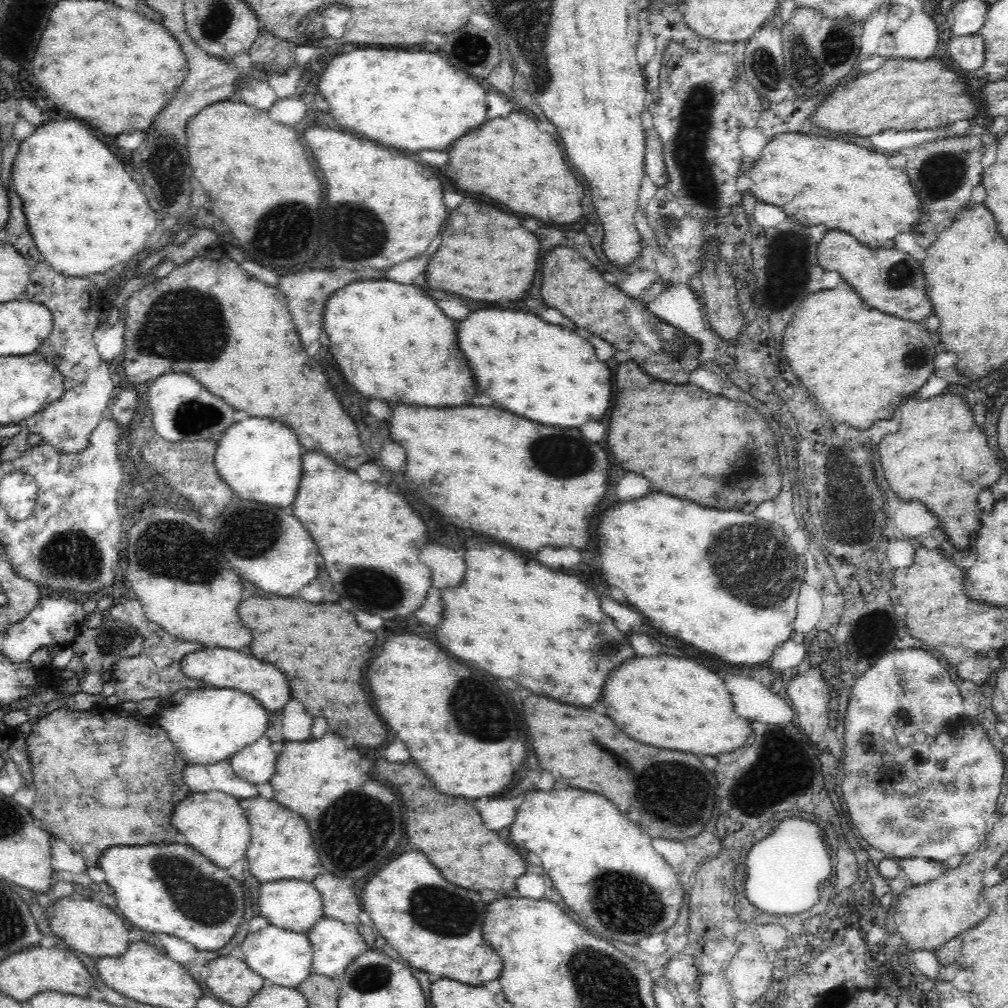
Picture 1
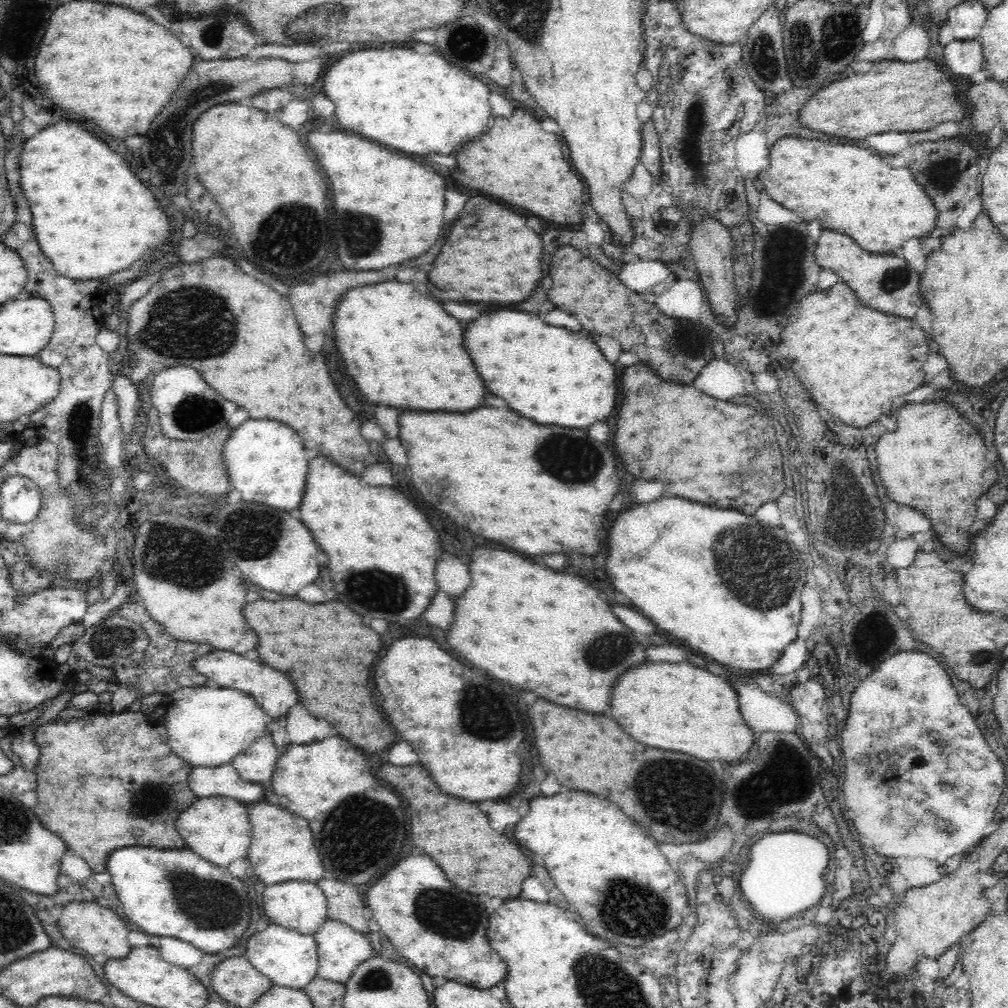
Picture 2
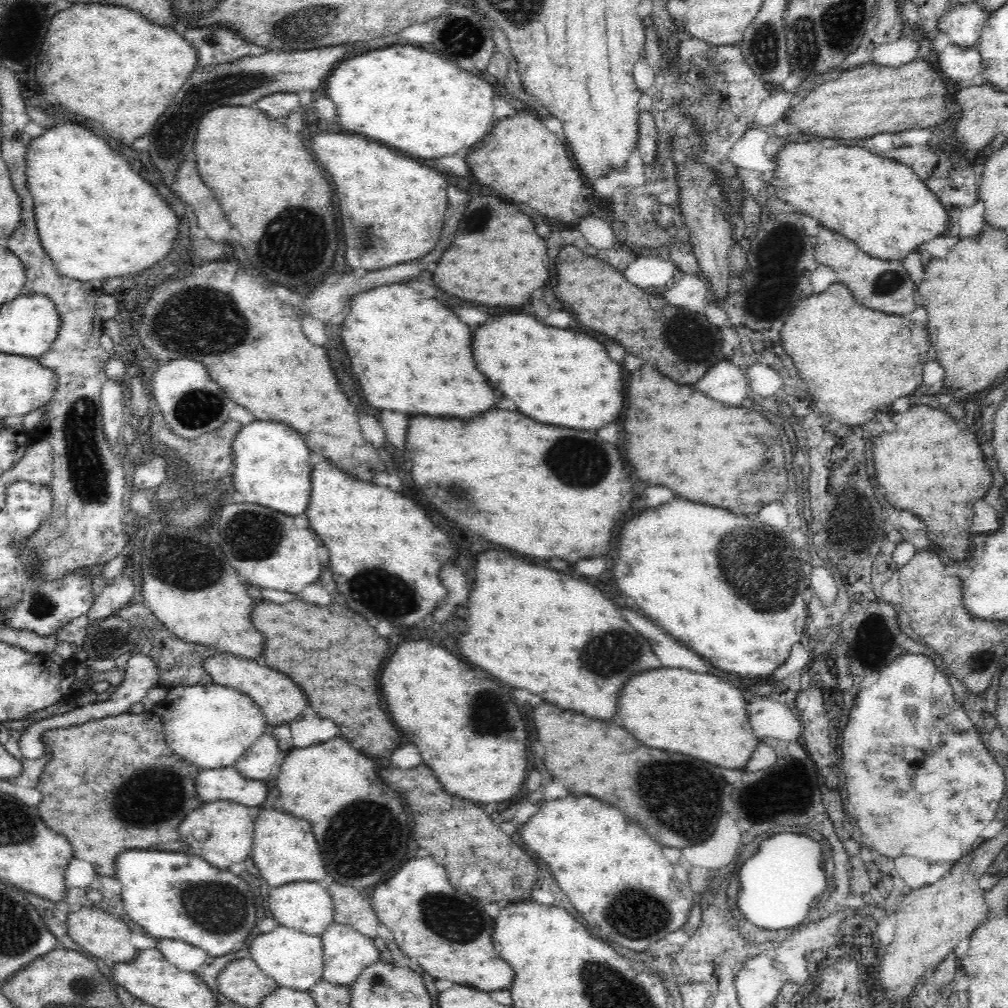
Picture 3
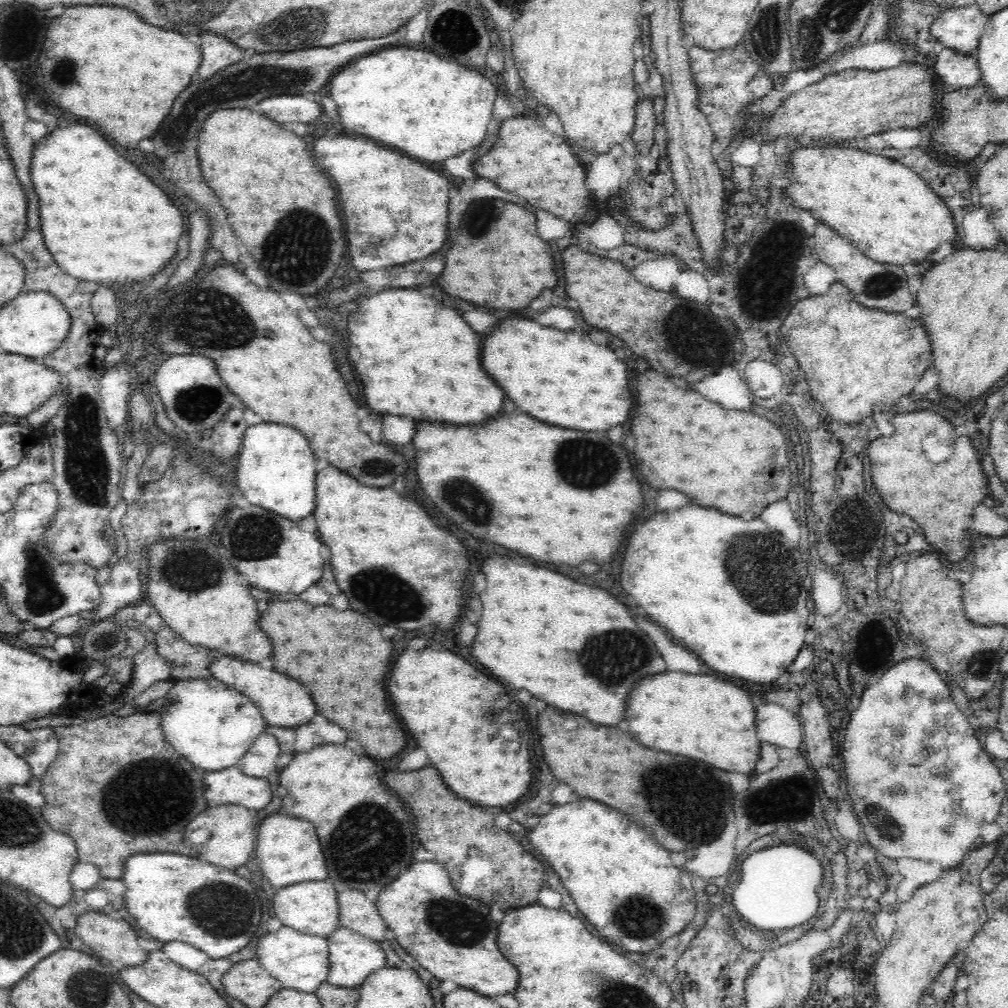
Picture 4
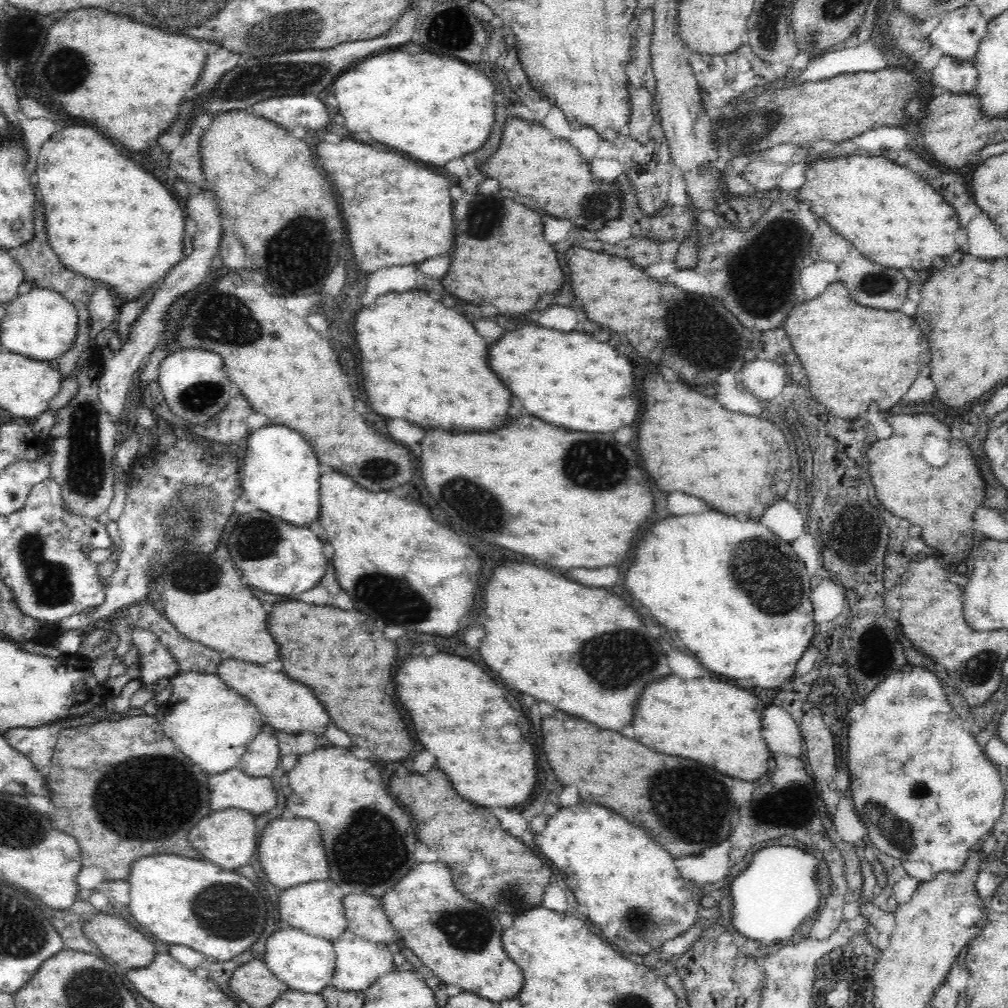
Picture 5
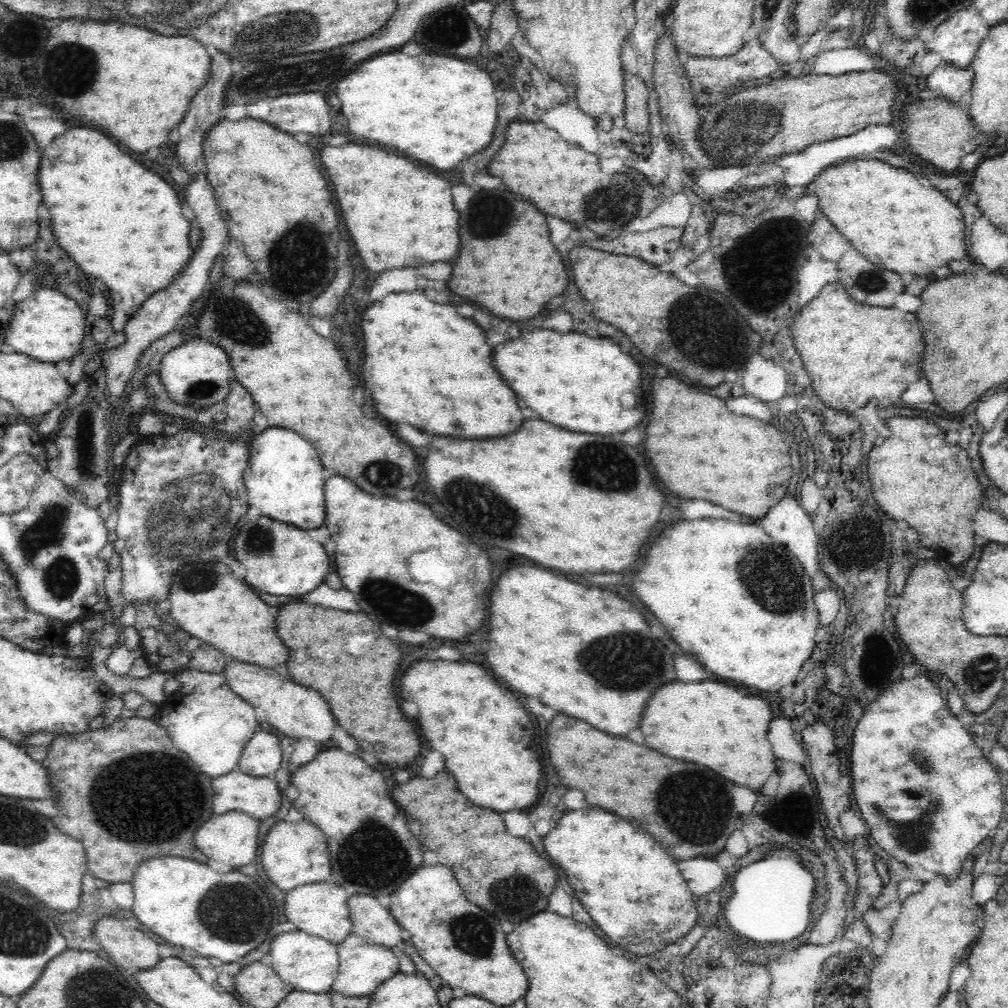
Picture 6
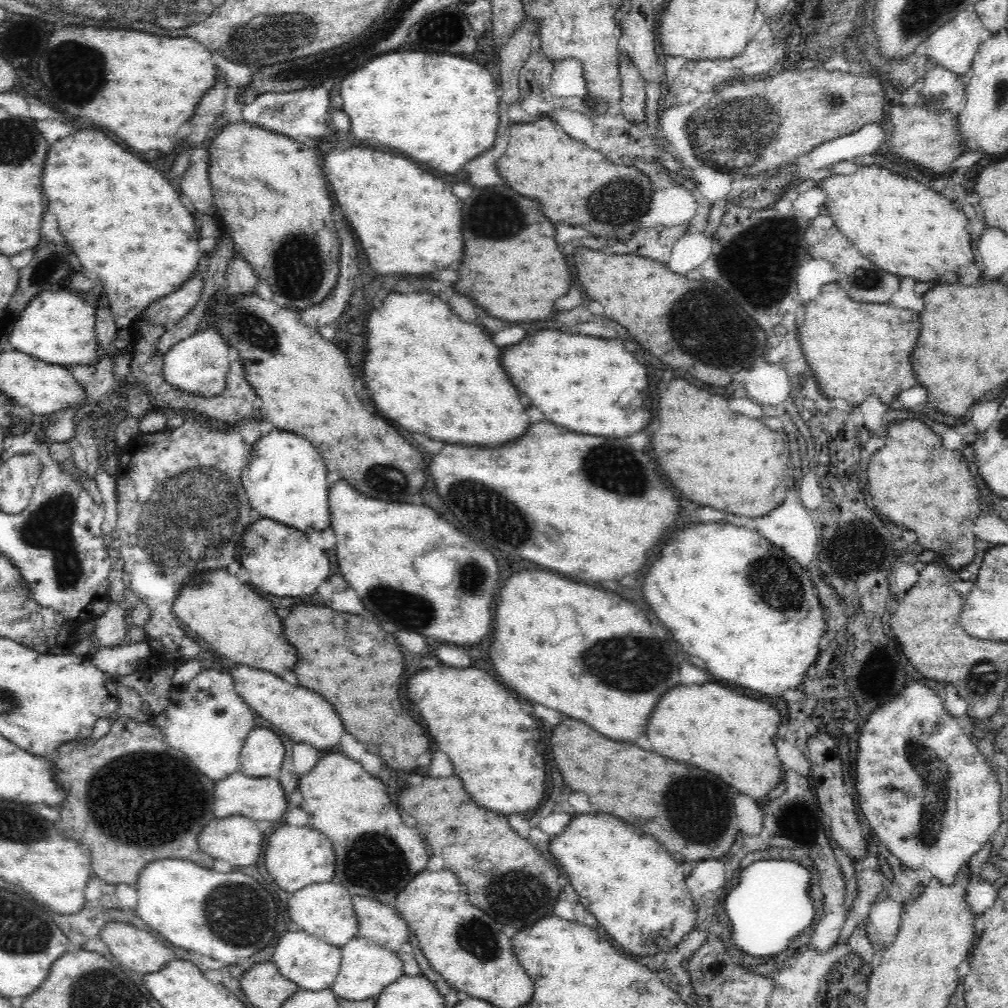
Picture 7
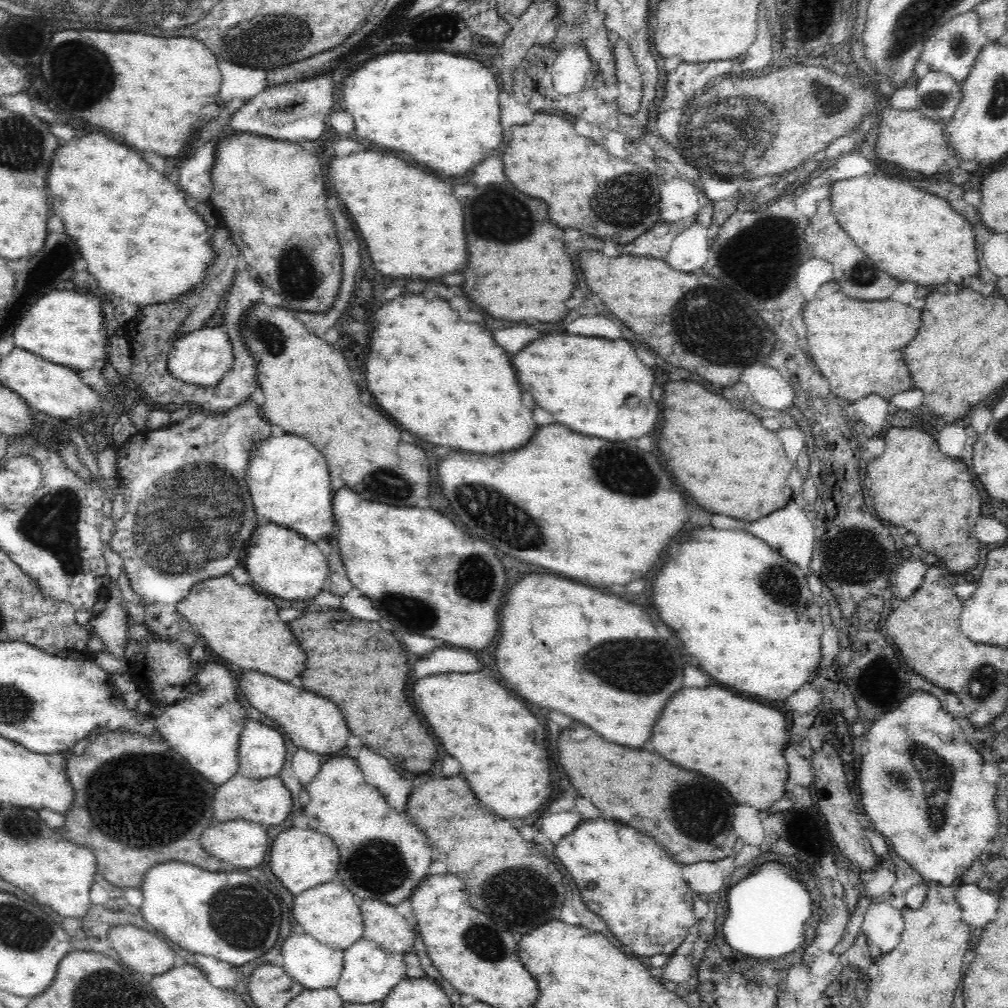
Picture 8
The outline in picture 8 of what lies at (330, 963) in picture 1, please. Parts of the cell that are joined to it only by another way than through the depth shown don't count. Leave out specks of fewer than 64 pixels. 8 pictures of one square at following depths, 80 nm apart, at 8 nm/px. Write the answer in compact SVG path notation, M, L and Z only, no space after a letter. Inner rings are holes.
M368 939L356 940L348 948L344 948L342 954L342 972L334 988L343 1002L352 1004L380 1002L386 998L390 988L406 977L403 954L390 954L386 949Z

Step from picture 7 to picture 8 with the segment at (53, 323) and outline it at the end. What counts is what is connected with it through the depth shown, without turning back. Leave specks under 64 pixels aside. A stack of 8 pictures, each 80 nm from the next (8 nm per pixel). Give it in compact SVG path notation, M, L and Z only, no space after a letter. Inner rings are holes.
M54 290L34 302L30 308L30 322L22 320L14 332L14 346L41 356L48 362L59 364L75 371L102 370L106 344L117 326L104 329L102 304L92 294L76 294L74 290Z

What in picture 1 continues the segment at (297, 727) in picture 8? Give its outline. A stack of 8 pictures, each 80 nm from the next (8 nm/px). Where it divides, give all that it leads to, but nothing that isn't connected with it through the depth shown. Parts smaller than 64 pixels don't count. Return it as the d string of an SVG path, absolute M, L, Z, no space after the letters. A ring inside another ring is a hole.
M205 646L202 650L190 652L190 654L182 656L180 669L186 677L202 680L206 687L236 689L253 695L270 714L276 710L281 710L282 706L290 700L288 682L278 668L274 668L272 664L260 662L256 658L244 656L244 654L231 648Z

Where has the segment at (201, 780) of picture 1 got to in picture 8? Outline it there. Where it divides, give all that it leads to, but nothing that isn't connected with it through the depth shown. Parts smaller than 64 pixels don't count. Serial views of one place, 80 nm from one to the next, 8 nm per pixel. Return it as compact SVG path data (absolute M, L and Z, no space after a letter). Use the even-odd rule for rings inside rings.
M237 773L230 777L230 780L226 780L226 784L218 786L214 796L214 818L220 822L243 818L253 823L264 822L274 826L289 818L292 810L290 791L284 787L282 779L278 776L252 780Z

